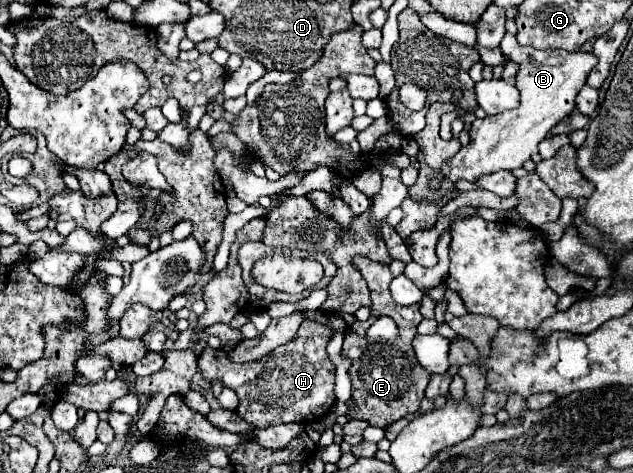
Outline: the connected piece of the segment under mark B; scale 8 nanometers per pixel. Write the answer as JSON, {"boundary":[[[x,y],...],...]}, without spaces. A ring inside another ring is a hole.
{"boundary":[[[506,32],[500,44],[504,56],[520,64],[516,74],[516,86],[520,90],[520,106],[502,114],[486,116],[482,120],[474,120],[470,128],[470,142],[462,146],[448,162],[444,162],[440,174],[440,182],[430,180],[428,188],[438,190],[444,176],[454,184],[458,180],[476,182],[480,176],[498,172],[498,170],[516,170],[520,168],[532,154],[538,154],[538,144],[548,136],[550,128],[556,122],[564,120],[572,110],[572,100],[586,84],[586,76],[596,66],[594,54],[584,52],[566,52],[566,50],[536,50],[532,46],[520,46],[516,36]]]}

